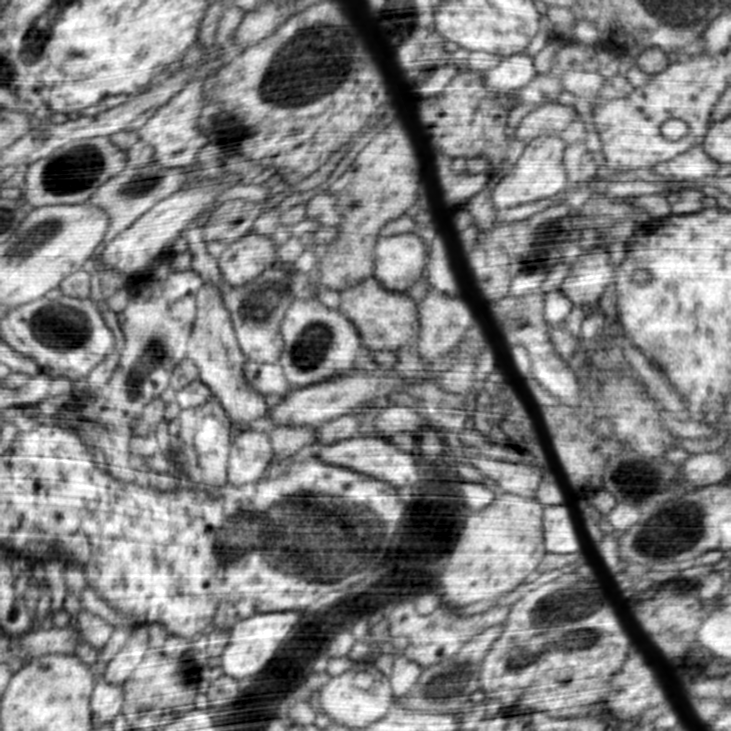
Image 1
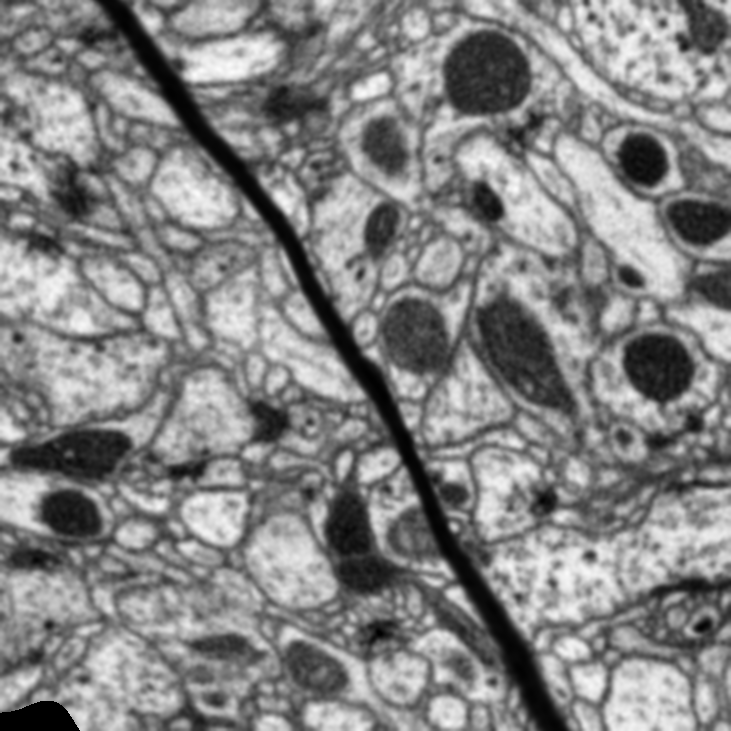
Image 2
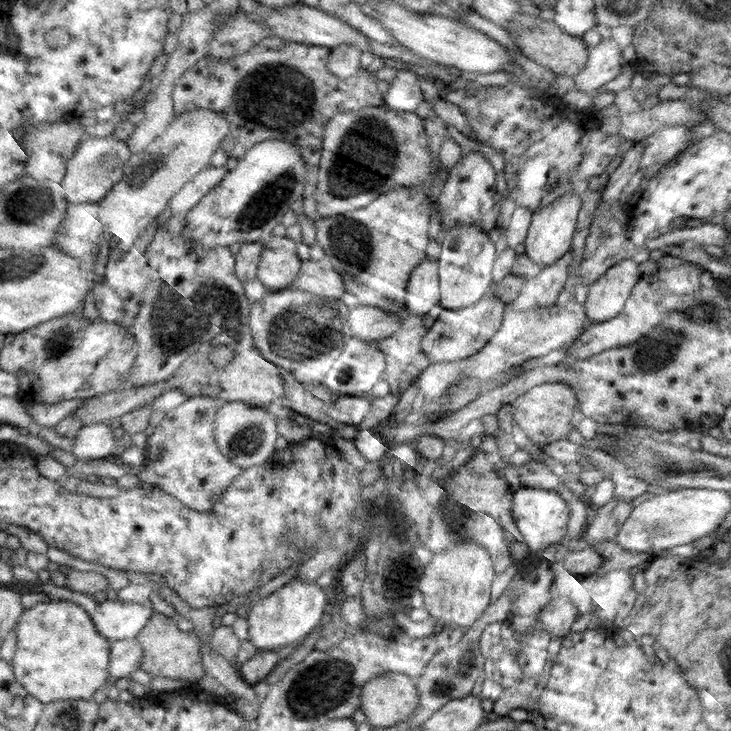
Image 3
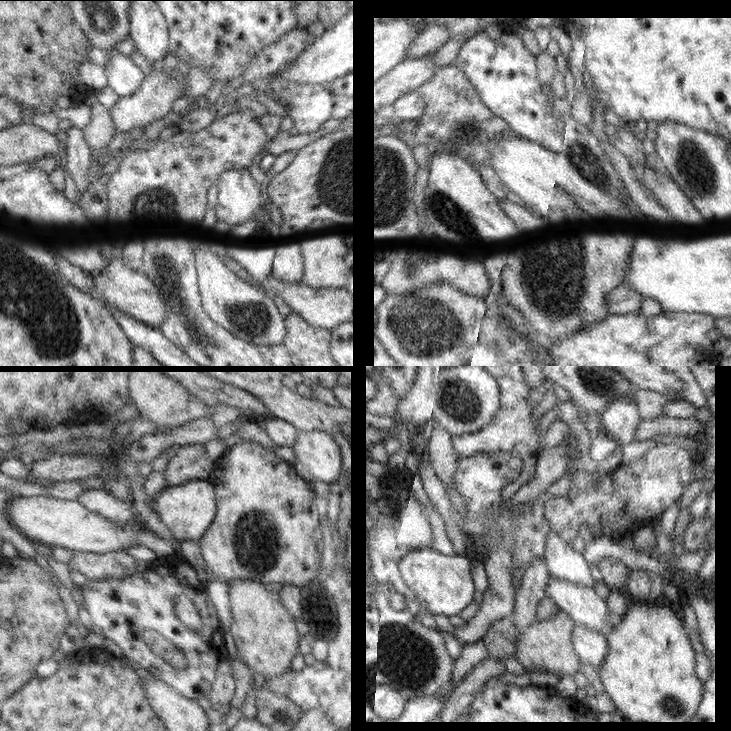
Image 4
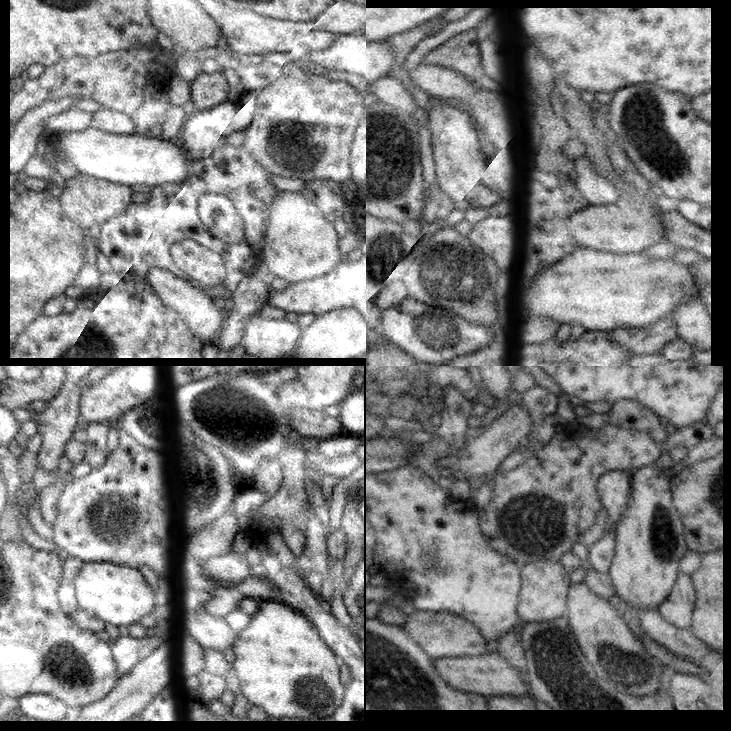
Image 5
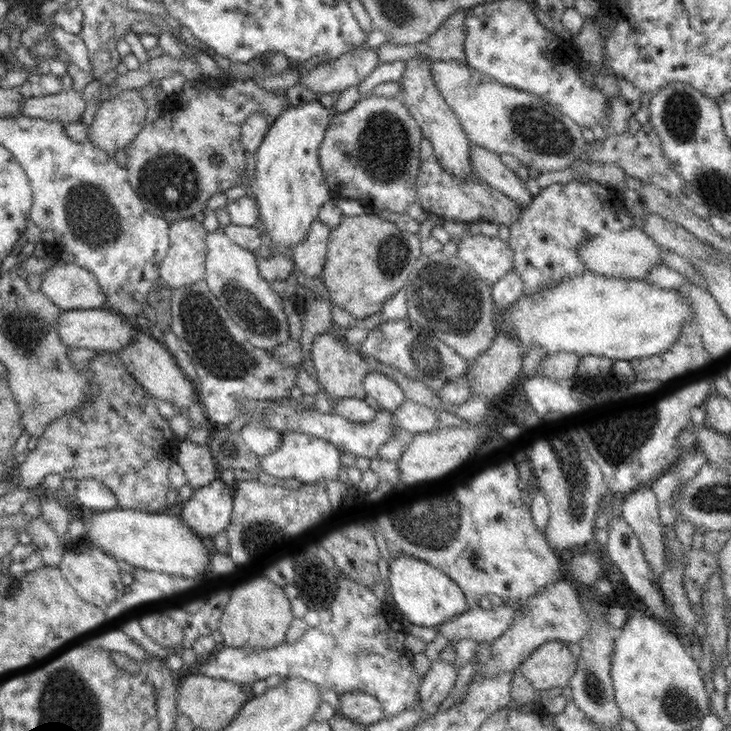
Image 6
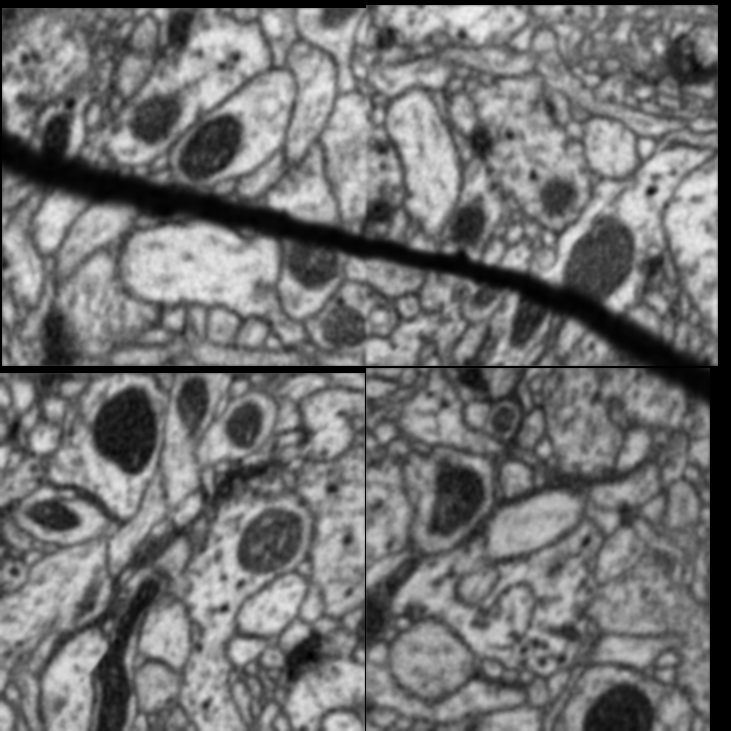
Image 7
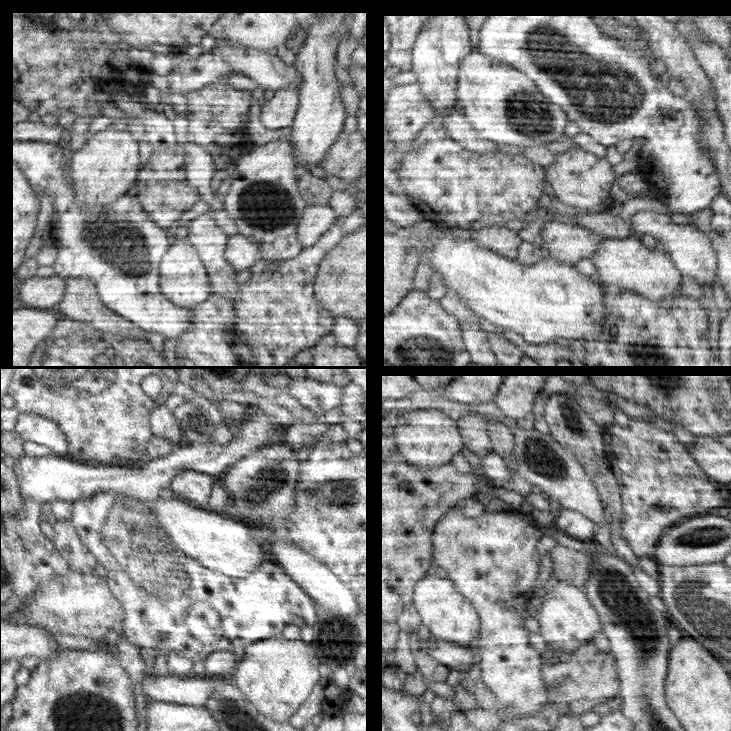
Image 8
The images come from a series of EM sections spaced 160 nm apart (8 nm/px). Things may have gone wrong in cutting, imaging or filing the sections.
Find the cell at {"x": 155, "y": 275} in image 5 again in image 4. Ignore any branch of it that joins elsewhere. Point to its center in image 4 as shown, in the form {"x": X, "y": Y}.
{"x": 186, "y": 722}

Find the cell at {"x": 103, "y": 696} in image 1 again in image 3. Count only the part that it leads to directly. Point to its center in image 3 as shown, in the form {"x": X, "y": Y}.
{"x": 117, "y": 620}

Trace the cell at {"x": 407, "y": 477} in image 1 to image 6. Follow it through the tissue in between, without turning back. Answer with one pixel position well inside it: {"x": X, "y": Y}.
{"x": 302, "y": 457}

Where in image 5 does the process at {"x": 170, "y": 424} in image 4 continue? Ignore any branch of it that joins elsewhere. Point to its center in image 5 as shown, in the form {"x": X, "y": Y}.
{"x": 173, "y": 12}

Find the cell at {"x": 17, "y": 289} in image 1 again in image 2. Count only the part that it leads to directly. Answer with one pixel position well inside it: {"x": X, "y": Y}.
{"x": 643, "y": 262}

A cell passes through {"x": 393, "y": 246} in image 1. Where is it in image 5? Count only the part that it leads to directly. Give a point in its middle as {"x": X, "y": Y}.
{"x": 677, "y": 609}

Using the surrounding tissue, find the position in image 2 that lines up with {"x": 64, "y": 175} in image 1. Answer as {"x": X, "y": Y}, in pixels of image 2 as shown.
{"x": 653, "y": 164}

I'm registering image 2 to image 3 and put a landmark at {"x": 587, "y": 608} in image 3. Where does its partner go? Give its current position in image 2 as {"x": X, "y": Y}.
{"x": 119, "y": 613}

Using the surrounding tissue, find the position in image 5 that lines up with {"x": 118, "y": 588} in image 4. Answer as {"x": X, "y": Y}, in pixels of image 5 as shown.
{"x": 133, "y": 222}

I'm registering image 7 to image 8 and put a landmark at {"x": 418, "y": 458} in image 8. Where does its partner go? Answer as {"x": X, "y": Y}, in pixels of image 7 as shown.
{"x": 332, "y": 452}

